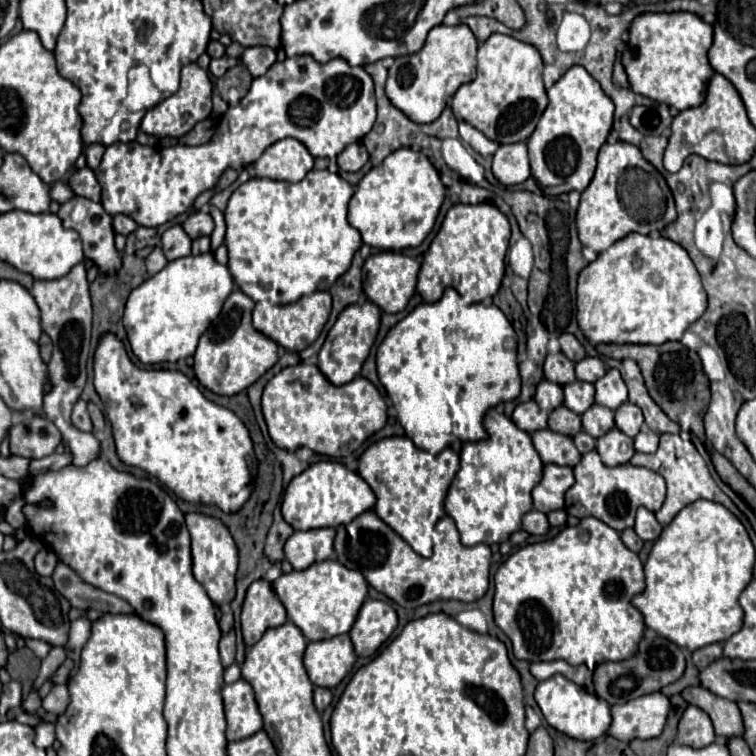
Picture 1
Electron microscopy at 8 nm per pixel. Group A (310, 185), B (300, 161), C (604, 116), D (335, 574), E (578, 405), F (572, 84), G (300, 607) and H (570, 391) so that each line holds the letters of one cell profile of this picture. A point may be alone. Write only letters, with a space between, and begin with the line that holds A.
A
B
C F
D G
E H

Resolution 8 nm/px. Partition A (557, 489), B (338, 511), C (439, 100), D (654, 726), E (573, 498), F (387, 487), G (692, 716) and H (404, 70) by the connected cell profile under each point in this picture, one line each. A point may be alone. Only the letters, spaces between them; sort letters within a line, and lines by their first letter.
A
B
C H
D
E
F
G

